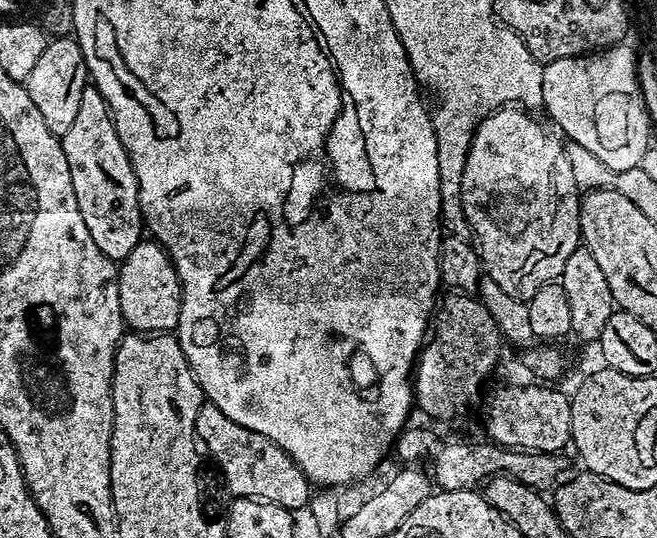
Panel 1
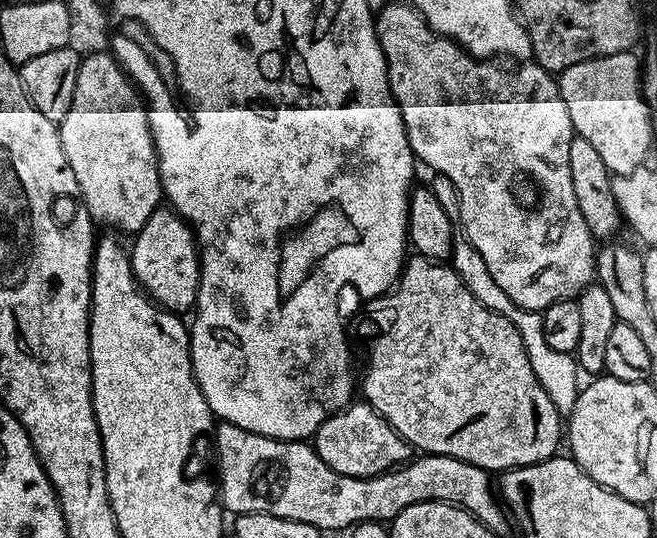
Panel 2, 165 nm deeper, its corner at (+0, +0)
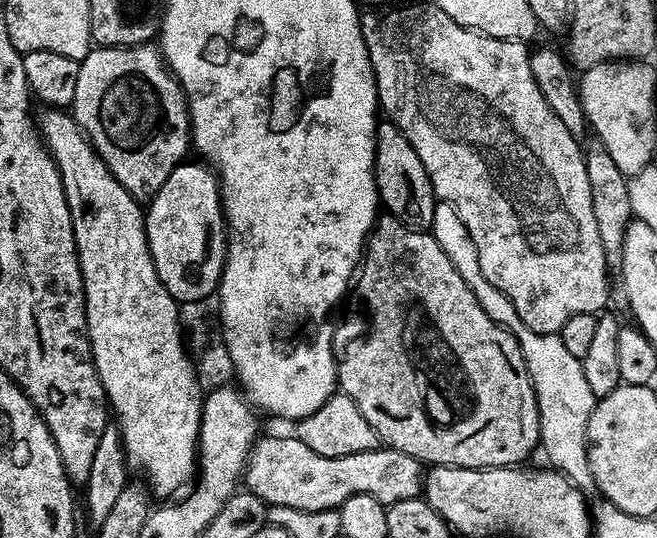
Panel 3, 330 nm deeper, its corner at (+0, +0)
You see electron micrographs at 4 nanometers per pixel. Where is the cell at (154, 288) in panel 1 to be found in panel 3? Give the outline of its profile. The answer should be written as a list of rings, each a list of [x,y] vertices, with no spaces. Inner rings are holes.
[[[182,162],[162,182],[162,190],[147,201],[144,214],[146,238],[150,246],[150,254],[154,258],[154,270],[158,270],[158,278],[162,286],[180,304],[206,299],[219,289],[220,275],[224,273],[224,259],[228,256],[228,230],[224,223],[224,205],[220,203],[219,179],[207,163],[188,164]]]

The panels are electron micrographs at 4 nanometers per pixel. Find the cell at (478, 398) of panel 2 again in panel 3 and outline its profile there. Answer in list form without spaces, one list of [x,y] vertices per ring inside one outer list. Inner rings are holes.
[[[381,215],[369,235],[351,296],[352,305],[349,306],[344,321],[340,325],[337,323],[332,333],[332,352],[336,356],[338,388],[343,395],[356,403],[358,410],[362,410],[362,418],[366,418],[366,422],[374,426],[377,437],[387,447],[398,450],[402,454],[410,454],[428,466],[453,464],[456,468],[520,466],[527,461],[524,459],[532,451],[537,451],[540,443],[540,411],[536,405],[536,392],[532,388],[532,379],[522,358],[522,350],[516,339],[504,327],[496,324],[490,318],[490,314],[486,314],[486,310],[482,310],[470,286],[462,282],[462,274],[458,274],[450,258],[442,254],[442,246],[438,246],[431,231],[407,228],[396,216]]]

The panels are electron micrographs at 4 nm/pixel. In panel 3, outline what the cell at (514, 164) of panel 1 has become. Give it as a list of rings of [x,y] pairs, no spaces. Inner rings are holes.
[[[434,2],[404,4],[389,12],[365,11],[360,18],[360,29],[368,47],[372,69],[376,71],[379,103],[384,105],[391,102],[392,76],[400,76],[400,97],[396,100],[394,123],[402,130],[402,134],[406,134],[418,158],[422,158],[422,166],[426,166],[426,174],[430,174],[437,201],[454,205],[458,210],[458,218],[462,218],[462,226],[470,230],[470,238],[478,249],[478,263],[482,265],[482,274],[486,274],[486,282],[490,282],[490,286],[498,286],[498,290],[510,298],[514,310],[518,310],[518,318],[522,318],[522,322],[526,322],[526,326],[535,332],[559,333],[560,327],[574,318],[574,314],[599,313],[603,309],[600,307],[610,300],[610,273],[606,266],[606,254],[602,250],[602,237],[598,234],[598,222],[594,218],[594,206],[590,202],[590,178],[586,178],[582,144],[570,134],[570,130],[566,130],[566,126],[562,126],[562,118],[558,118],[558,114],[550,110],[546,98],[542,98],[542,90],[538,90],[538,82],[534,82],[534,74],[530,71],[529,45],[522,40],[490,38],[473,28],[464,28]]]

